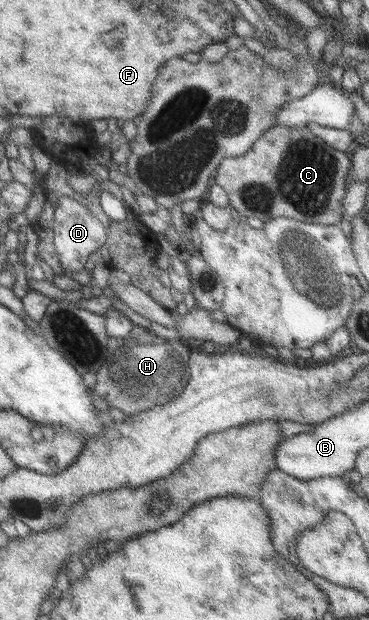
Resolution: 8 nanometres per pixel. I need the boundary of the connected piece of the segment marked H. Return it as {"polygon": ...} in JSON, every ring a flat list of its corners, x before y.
{"polygon":[[134,326,122,338,108,338,106,343,107,363,97,368,93,393,103,399,108,407,115,407,125,415,163,405,178,393,190,377,188,356,190,350,186,343,177,340,164,340,153,334,150,328]]}

